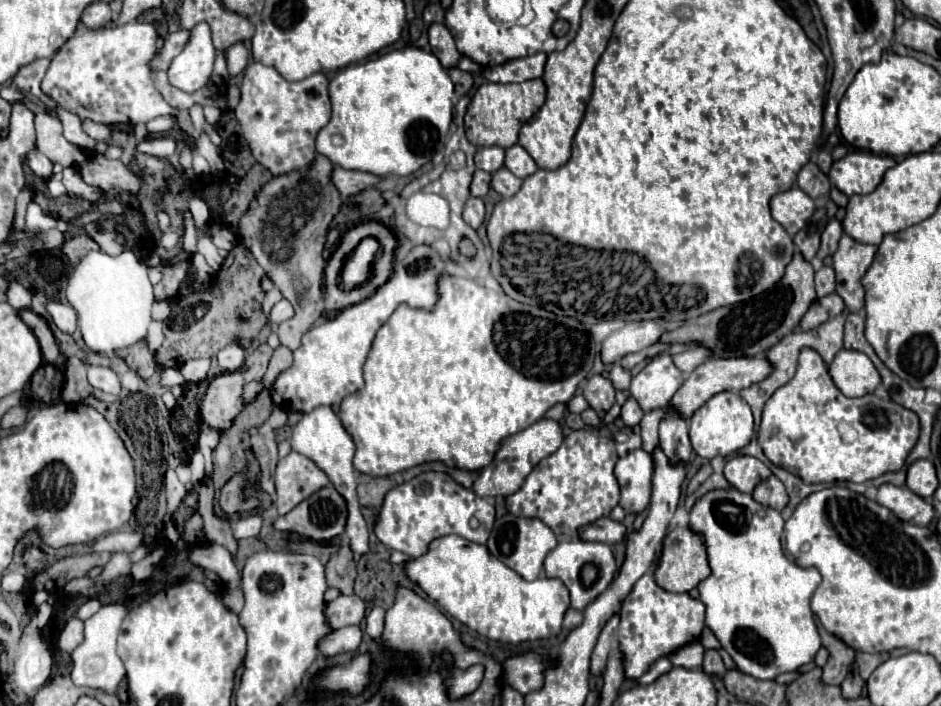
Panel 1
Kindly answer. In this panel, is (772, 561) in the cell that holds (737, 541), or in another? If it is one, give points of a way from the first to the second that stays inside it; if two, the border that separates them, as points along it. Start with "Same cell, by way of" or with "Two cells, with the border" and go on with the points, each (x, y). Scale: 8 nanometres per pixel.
Same cell, by way of (745, 557)

